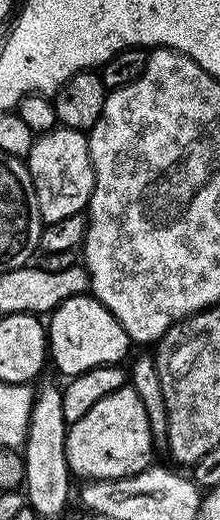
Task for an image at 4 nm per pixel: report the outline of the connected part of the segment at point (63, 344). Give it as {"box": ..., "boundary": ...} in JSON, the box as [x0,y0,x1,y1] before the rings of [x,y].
{"box":[46,294,130,378],"boundary":[[[91,294],[75,296],[59,304],[55,312],[51,313],[46,327],[51,363],[56,363],[57,370],[64,378],[94,370],[94,366],[120,364],[130,347],[126,330],[118,318],[114,318],[108,307]]]}

